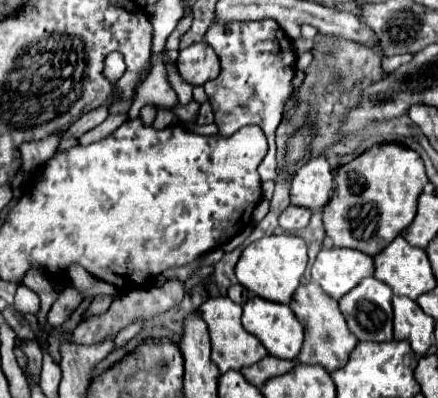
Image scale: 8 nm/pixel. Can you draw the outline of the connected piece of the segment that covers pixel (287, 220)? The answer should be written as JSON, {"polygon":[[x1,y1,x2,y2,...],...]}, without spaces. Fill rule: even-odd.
{"polygon":[[287,206,283,210,283,214,279,216,279,224,287,232,295,232,295,230,305,228,309,224,309,220,311,220,311,210,301,208,301,206]]}

